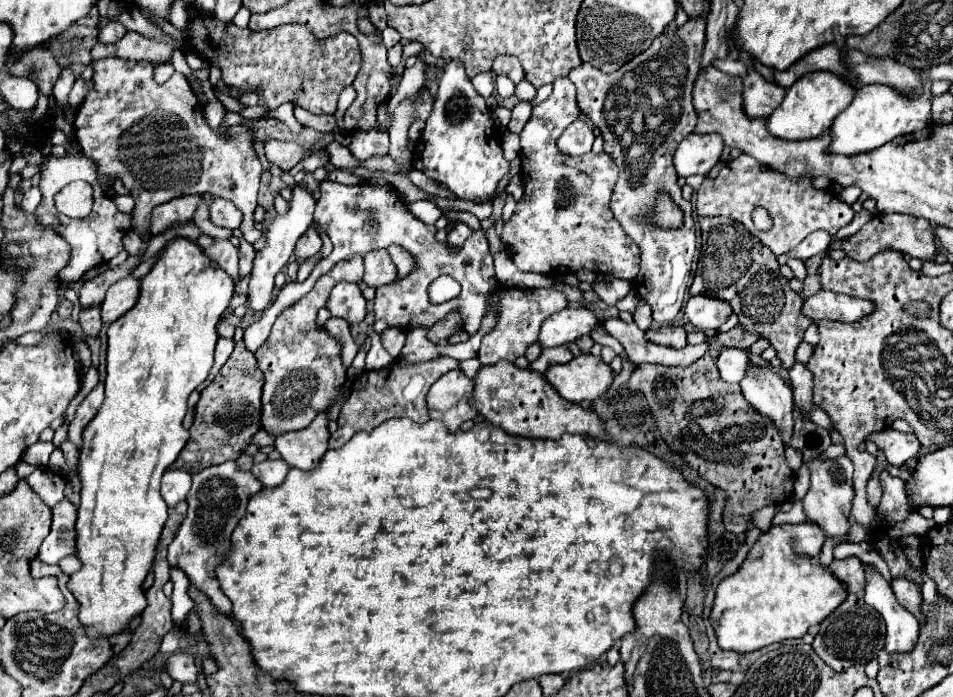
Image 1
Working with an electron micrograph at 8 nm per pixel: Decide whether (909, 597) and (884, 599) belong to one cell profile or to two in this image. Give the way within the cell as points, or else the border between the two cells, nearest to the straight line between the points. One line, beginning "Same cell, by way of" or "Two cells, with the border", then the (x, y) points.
Two cells, with the border (891, 585), (899, 604), (902, 604), (903, 608), (906, 608), (913, 616), (916, 616), (921, 626)

